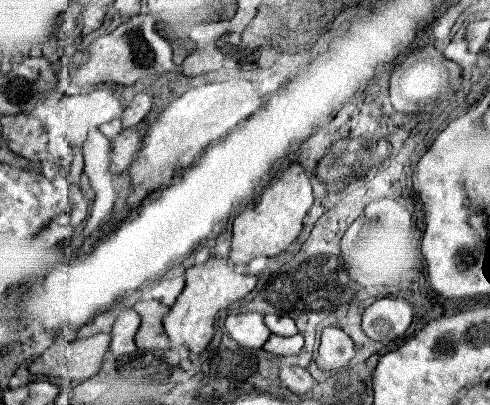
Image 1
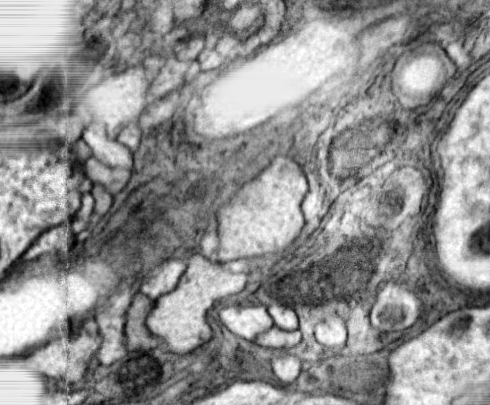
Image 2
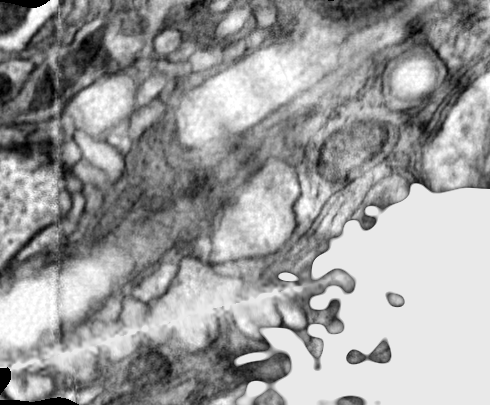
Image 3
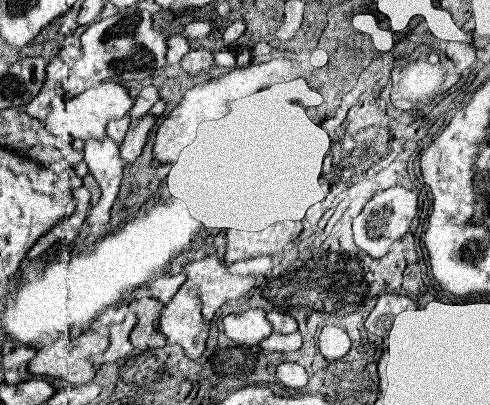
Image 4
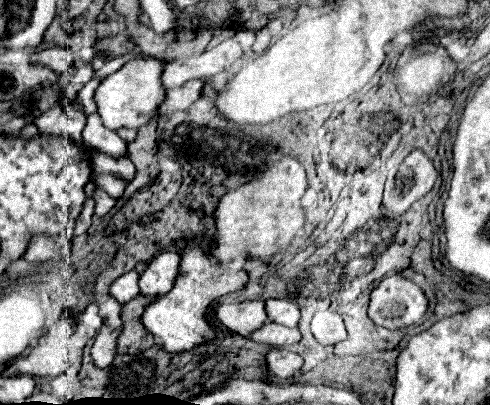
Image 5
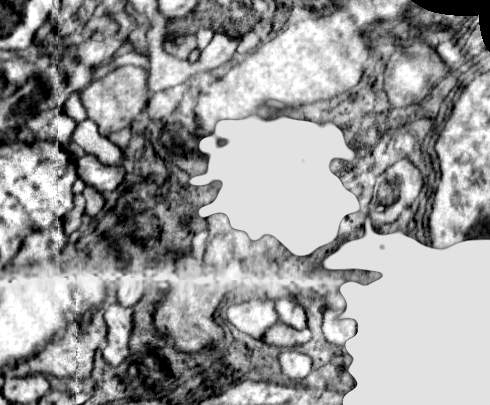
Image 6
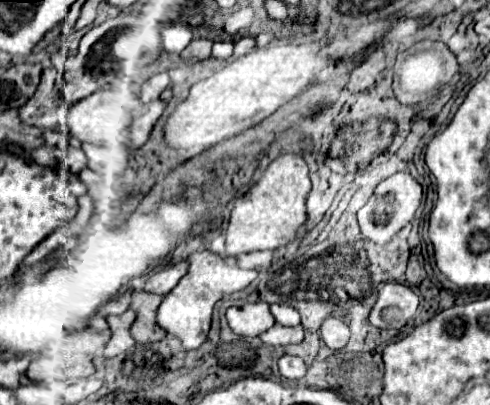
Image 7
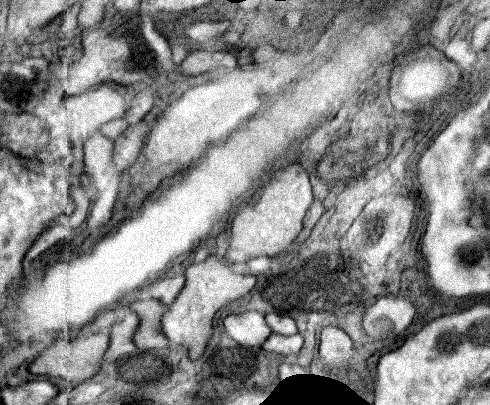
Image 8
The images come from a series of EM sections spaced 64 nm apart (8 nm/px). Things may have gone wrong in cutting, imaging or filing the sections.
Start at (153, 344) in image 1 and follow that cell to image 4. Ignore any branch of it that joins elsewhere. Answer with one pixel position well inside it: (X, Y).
(146, 336)

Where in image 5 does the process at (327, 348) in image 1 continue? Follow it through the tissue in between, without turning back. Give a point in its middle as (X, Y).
(329, 329)

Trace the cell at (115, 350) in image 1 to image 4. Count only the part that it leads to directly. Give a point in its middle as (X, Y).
(120, 347)

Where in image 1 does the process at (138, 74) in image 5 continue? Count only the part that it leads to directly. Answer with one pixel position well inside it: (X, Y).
(75, 115)

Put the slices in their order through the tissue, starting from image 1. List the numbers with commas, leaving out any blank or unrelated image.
1, 8, 4, 7, 3, 2, 6, 5

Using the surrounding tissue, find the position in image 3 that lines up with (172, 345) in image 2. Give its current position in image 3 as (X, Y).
(180, 342)

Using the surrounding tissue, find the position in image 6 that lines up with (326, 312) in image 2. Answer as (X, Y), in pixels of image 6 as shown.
(335, 310)

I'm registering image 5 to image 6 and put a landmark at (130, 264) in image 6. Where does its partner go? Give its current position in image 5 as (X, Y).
(139, 259)

